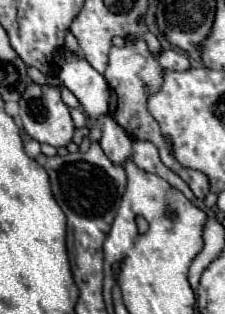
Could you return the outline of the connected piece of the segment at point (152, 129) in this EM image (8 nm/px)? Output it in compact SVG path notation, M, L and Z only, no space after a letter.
M133 37L133 41L121 45L121 47L111 47L111 53L109 53L109 65L107 65L107 71L105 71L105 81L109 83L109 89L111 89L111 117L129 133L131 139L139 139L139 141L151 141L157 149L159 149L159 155L161 155L161 161L171 169L175 171L189 187L191 191L195 193L197 199L205 199L205 195L209 193L209 183L207 183L207 177L203 173L197 173L197 171L191 171L191 169L185 169L177 163L177 159L171 155L171 149L169 149L169 143L165 141L165 137L161 135L159 131L159 125L157 121L149 115L149 111L145 109L145 97L149 91L157 91L159 85L161 85L161 65L157 63L155 55L149 53L149 47L145 45L145 39L141 37Z

